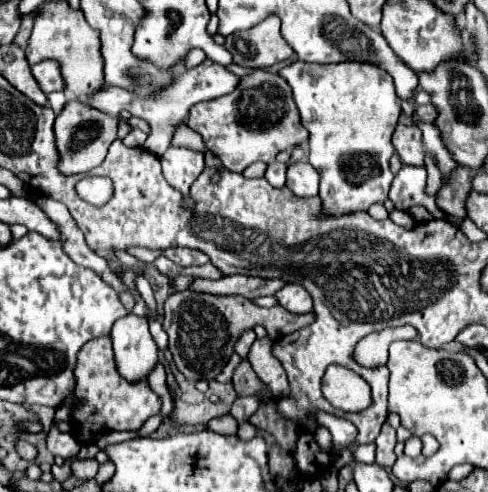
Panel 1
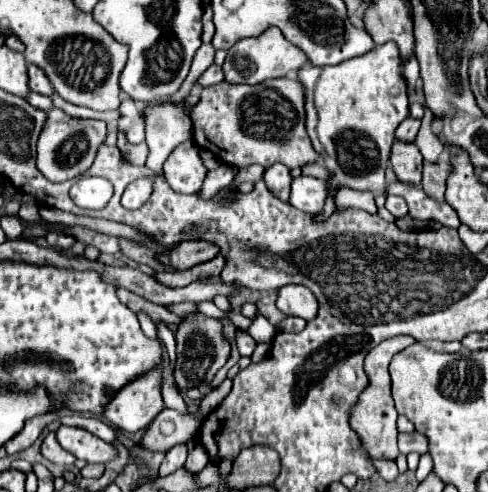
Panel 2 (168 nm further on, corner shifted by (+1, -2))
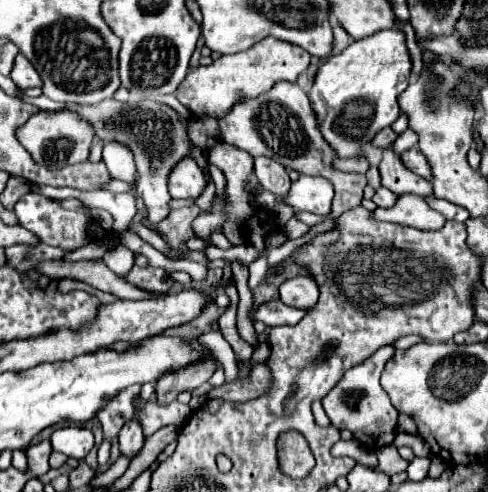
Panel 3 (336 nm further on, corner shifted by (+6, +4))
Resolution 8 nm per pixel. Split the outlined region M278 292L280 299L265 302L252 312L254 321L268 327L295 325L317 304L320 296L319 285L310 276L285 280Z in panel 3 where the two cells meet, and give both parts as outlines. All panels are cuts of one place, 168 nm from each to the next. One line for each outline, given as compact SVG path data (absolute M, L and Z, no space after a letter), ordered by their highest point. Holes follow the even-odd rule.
M297 276L285 280L278 287L280 299L288 306L309 311L319 300L320 288L310 276Z
M281 299L261 304L252 312L254 321L263 322L268 327L295 325L308 314L307 310L284 304Z

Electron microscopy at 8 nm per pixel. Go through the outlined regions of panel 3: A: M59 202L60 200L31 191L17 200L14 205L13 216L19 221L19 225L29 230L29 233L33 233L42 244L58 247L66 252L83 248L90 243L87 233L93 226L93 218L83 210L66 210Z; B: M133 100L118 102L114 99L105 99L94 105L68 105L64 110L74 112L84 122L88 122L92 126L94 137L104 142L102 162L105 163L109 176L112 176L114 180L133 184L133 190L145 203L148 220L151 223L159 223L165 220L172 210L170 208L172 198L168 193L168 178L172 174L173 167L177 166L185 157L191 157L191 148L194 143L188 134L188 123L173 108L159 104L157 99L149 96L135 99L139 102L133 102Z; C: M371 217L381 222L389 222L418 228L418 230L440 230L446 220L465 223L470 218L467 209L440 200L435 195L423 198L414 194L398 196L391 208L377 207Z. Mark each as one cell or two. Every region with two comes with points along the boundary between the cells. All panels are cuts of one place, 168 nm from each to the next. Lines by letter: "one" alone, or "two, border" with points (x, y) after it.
A: one
B: two, border (104, 143), (106, 141), (122, 143), (132, 154), (136, 175), (136, 180), (133, 184)
C: two, border (424, 198), (434, 210), (446, 219)

